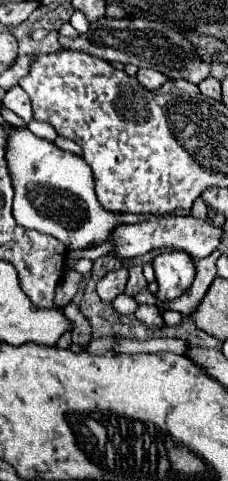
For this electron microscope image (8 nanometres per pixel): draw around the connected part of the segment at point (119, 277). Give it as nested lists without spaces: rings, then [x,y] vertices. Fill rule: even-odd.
[[[117,269],[117,271],[109,271],[105,277],[101,277],[97,281],[97,295],[111,303],[117,295],[121,295],[125,291],[125,283],[127,283],[129,275],[127,275],[127,269]]]

